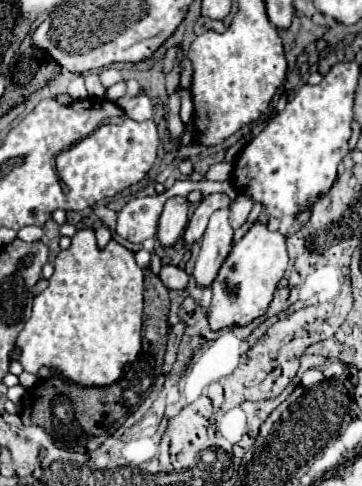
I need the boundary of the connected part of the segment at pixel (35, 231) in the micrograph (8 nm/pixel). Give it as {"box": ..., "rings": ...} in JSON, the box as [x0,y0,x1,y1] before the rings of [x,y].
{"box":[18,225,44,243],"rings":[[[28,225],[28,227],[22,227],[22,229],[18,231],[18,237],[20,237],[22,241],[28,241],[28,243],[38,241],[42,235],[44,235],[44,231],[42,231],[42,227],[38,227],[38,225]]]}

